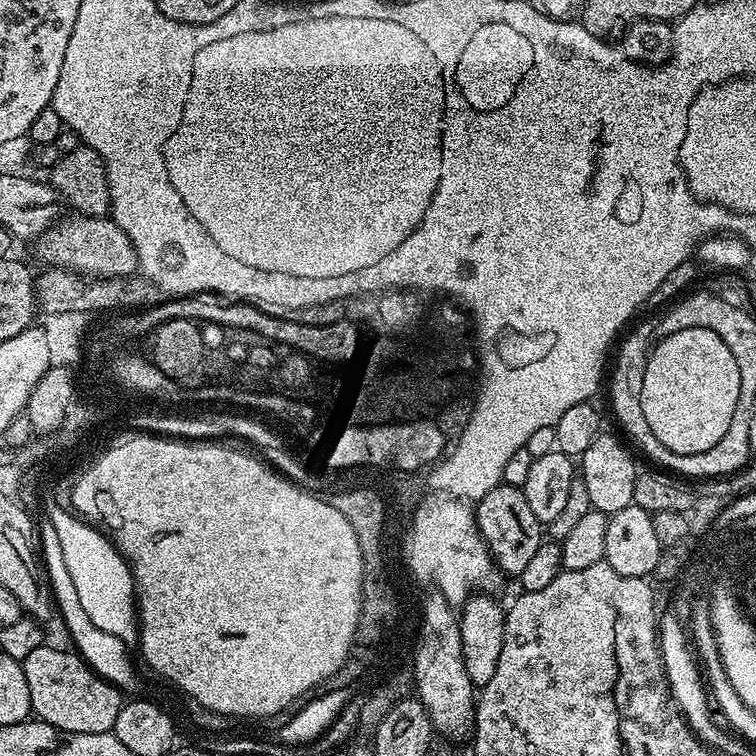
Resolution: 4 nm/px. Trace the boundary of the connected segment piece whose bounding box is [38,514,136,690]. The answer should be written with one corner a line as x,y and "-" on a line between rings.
41,515
38,520
38,547
42,553
42,563
44,569
48,571
48,584
52,587
52,599
55,611
58,616
64,619
64,628
68,631
68,636
73,640
75,651
90,665
96,673
108,680
116,688
127,690
136,684
136,668
132,665
132,660
128,657
129,645
123,644
113,634
108,634
100,630
98,626
90,620
86,611
82,610
81,599
78,598
74,581
70,578
70,573
66,570
65,559
62,558
61,543
58,542
57,531
48,516

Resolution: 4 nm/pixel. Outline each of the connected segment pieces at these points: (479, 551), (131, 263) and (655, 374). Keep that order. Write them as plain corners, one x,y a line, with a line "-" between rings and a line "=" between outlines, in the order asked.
421,499
417,503
416,511
410,518
410,530
402,545
404,564
422,585
429,589
432,587
439,595
445,596
449,604
462,606
474,595
495,593
502,573
480,537
475,511
465,501
439,499
=
72,215
62,218
36,242
38,254
49,267
66,268
89,278
131,276
139,269
137,252
130,238
110,216
=
683,328
657,341
649,352
638,408
646,414
646,426
666,450
702,454
718,446
722,434
730,430
739,401
738,362
714,330

